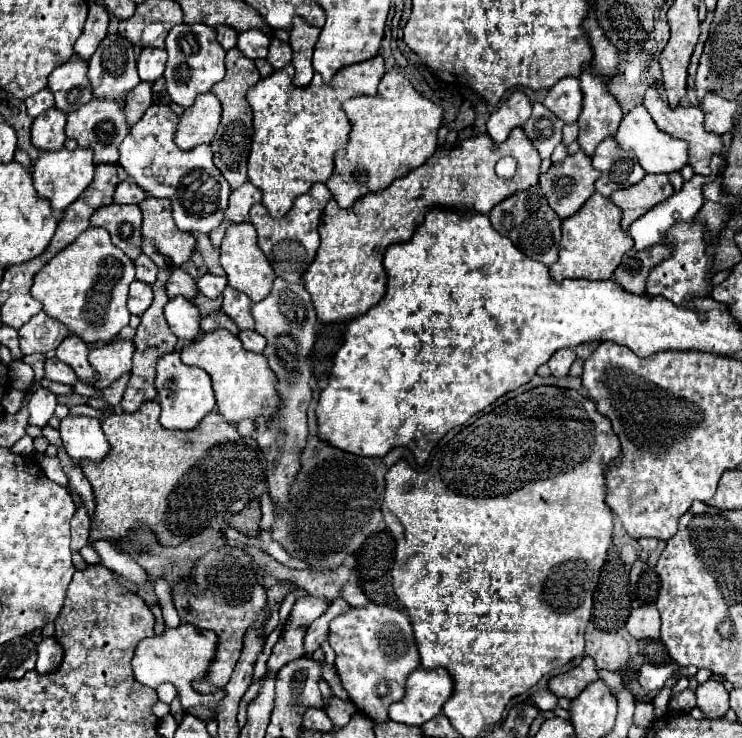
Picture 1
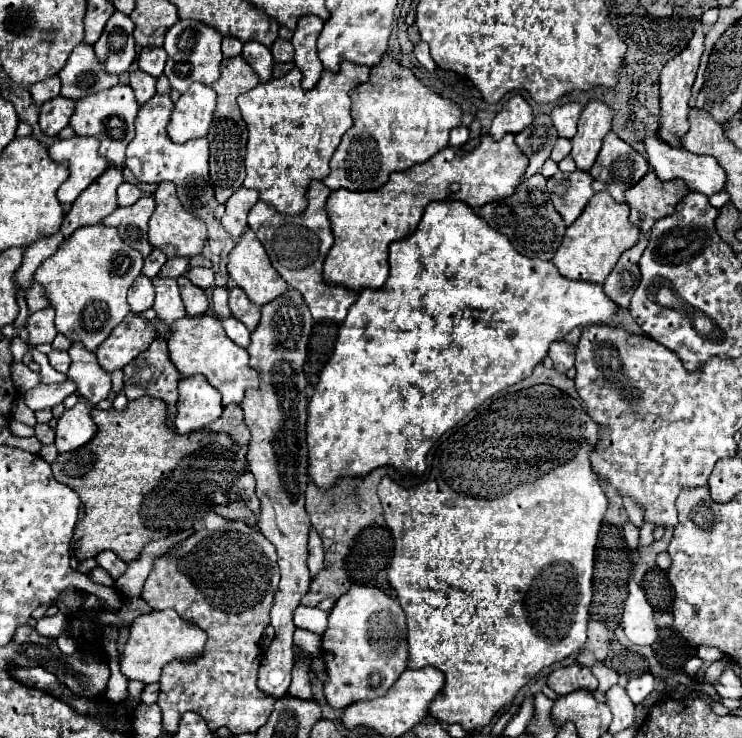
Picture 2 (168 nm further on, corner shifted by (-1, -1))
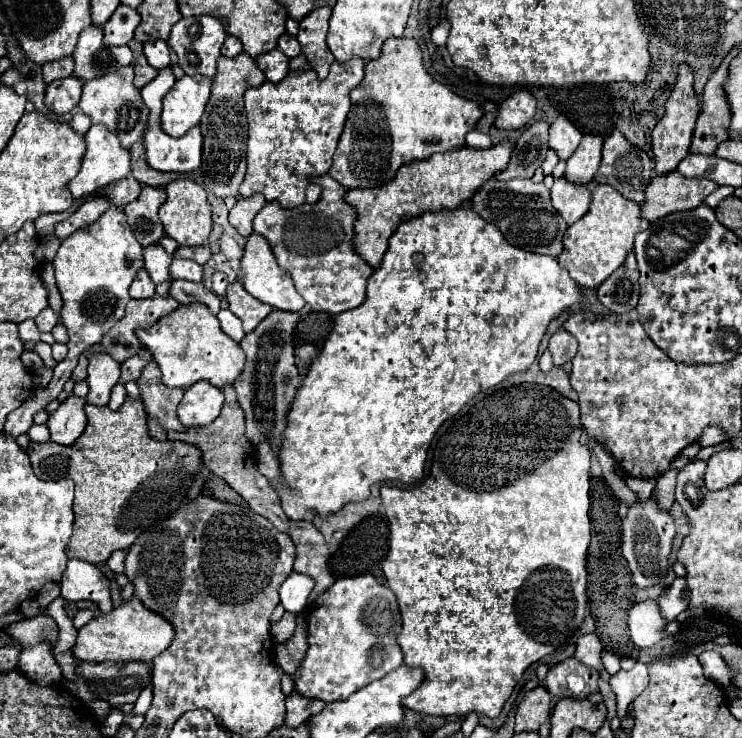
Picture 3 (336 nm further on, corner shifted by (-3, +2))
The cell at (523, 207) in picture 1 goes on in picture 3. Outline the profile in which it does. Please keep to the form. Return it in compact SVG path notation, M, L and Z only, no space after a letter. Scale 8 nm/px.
M488 179L478 187L476 195L472 197L472 209L486 223L494 225L514 247L550 257L558 257L562 253L562 237L568 225L552 207L550 191L544 183L534 183L532 179Z

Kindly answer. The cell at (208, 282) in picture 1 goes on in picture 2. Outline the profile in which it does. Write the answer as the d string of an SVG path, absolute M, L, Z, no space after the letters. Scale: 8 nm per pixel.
M192 268L192 270L186 272L186 276L188 276L196 286L200 286L202 290L214 286L214 270L212 270L212 268Z

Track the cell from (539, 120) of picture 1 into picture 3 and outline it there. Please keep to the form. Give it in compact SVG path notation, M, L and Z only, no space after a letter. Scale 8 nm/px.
M536 121L522 131L520 139L516 141L516 149L512 151L508 167L498 171L494 177L500 181L530 179L544 161L546 151L548 151L548 123Z

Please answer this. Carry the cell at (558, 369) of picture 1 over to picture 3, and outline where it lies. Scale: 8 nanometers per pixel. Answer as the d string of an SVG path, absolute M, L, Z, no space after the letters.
M558 329L552 337L550 337L550 345L548 351L554 357L554 365L562 367L566 361L572 361L578 349L578 341L574 335L570 335L566 329Z

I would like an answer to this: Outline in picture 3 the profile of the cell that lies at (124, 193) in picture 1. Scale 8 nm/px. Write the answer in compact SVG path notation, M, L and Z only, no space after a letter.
M130 175L124 179L118 179L116 183L110 183L108 187L102 187L98 191L94 191L94 197L106 197L110 199L112 205L124 207L128 203L132 203L142 191L142 185L136 183L136 179L132 179Z

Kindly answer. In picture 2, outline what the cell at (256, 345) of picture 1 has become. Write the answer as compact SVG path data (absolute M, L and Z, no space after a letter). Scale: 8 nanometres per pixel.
M228 318L222 324L224 324L224 330L226 330L226 334L228 334L230 340L234 340L242 348L250 346L250 332L246 330L246 326L242 322L238 322L236 318Z

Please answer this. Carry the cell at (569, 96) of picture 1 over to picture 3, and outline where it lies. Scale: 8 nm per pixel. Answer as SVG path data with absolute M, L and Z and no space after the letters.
M564 115L556 117L556 121L550 125L548 135L548 147L554 149L560 159L568 159L582 139L582 133Z

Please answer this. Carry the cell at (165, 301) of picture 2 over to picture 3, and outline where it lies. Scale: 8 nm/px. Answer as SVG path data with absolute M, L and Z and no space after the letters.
M158 243L144 247L144 269L148 271L148 275L152 277L154 283L162 283L162 281L170 279L170 275L168 275L170 261L172 261L172 255L168 255L162 247L158 247Z

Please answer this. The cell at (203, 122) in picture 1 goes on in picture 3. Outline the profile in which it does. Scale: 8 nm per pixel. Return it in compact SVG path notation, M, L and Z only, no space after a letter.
M184 75L182 79L176 79L162 99L162 131L170 137L182 137L190 127L196 127L208 103L210 87L212 79L208 77Z

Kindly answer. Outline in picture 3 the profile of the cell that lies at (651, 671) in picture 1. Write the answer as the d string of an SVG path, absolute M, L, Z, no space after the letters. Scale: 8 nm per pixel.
M636 663L628 671L620 669L616 675L610 675L608 683L616 695L617 715L621 720L632 699L636 699L636 695L640 695L648 685L648 667L644 663Z

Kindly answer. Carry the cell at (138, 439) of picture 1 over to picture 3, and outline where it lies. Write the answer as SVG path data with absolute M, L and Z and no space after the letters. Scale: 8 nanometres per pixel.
M130 397L124 401L120 411L110 411L108 407L86 405L84 407L88 423L78 441L70 447L56 445L52 441L46 443L30 443L26 449L34 473L42 479L62 479L70 477L76 483L76 501L74 501L74 533L66 545L66 555L72 559L82 559L88 563L104 563L112 551L126 549L134 543L136 535L140 535L146 527L150 527L158 517L172 513L186 497L192 485L192 475L202 469L208 475L200 459L200 451L194 445L180 441L156 441L144 431L146 411L142 401L132 401Z

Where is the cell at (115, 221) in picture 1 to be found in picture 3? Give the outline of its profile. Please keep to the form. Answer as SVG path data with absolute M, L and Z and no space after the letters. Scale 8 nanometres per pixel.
M142 187L140 197L124 207L128 225L132 227L142 247L156 243L166 235L164 225L158 217L158 209L164 201L166 201L166 191L162 187Z

